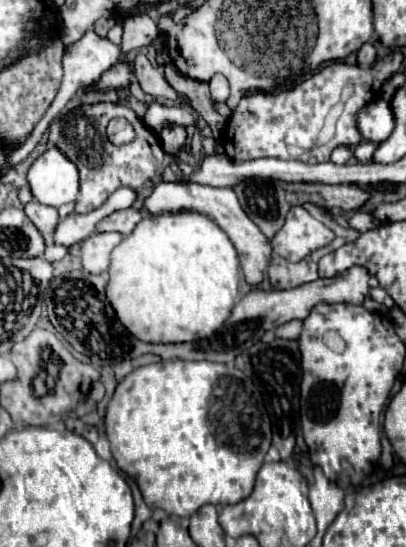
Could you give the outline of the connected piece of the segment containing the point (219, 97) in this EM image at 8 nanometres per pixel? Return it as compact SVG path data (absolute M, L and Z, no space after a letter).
M214 75L210 81L210 93L212 93L212 101L214 103L226 103L228 95L230 95L230 89L228 89L228 81L224 75Z

